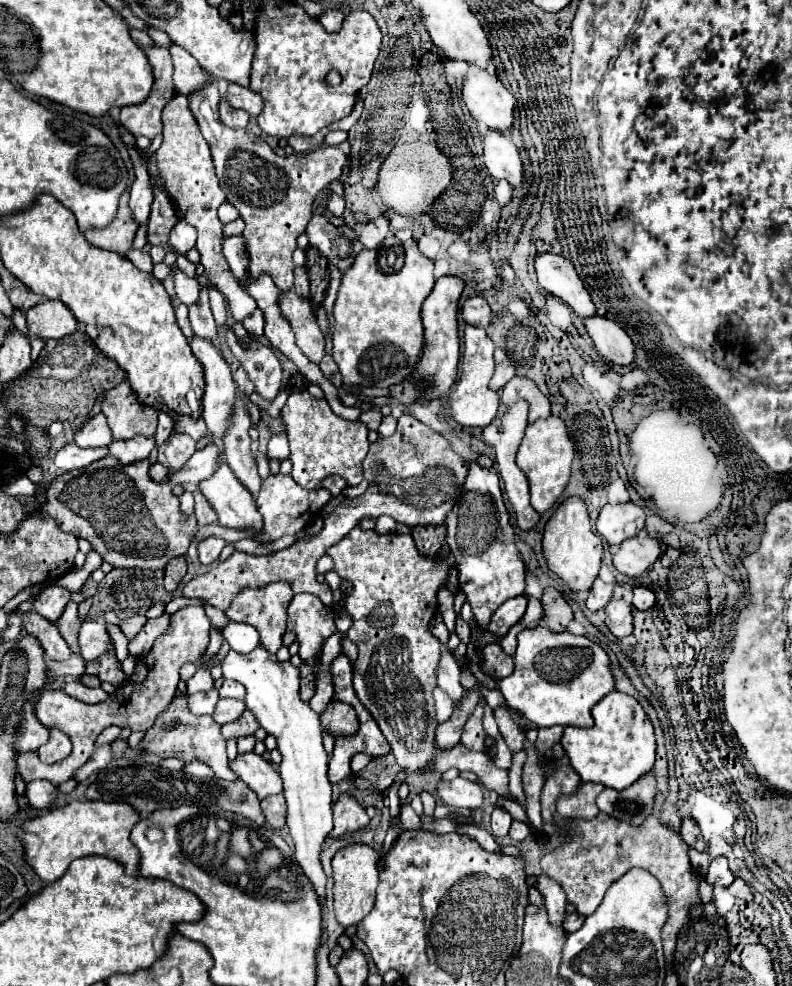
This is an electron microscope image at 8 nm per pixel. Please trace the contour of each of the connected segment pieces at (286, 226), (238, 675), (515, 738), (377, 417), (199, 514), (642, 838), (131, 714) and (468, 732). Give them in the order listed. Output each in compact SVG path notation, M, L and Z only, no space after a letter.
M215 79L201 91L189 95L189 107L207 139L215 163L215 173L227 201L237 207L245 221L245 247L249 255L249 277L269 275L281 291L293 289L293 251L297 249L297 237L305 231L313 217L313 201L323 187L329 187L333 179L341 175L347 155L339 147L323 145L305 155L277 155L269 143L249 133L247 129L231 129L219 121L217 105L221 95Z
M257 647L249 655L229 651L223 661L223 677L235 679L245 685L245 705L257 717L259 725L277 739L277 749L283 755L279 765L279 775L283 779L283 795L287 801L287 827L295 843L295 861L301 865L305 875L311 879L319 901L325 899L325 873L319 863L321 845L329 831L331 823L331 781L327 779L329 757L321 743L319 715L299 697L299 669L289 661L279 663L275 655Z
M503 705L501 709L493 709L493 715L495 715L495 721L497 721L497 725L499 725L499 731L501 731L505 743L509 745L509 749L511 749L511 751L521 751L521 749L523 749L525 735L519 731L517 723L511 719L509 709Z
M372 408L369 411L362 412L359 421L365 423L370 431L377 430L382 421L382 415L378 409Z
M195 491L193 497L195 497L195 517L197 517L199 527L201 527L201 525L215 523L215 521L217 521L217 515L213 513L213 509L211 509L211 505L207 503L207 499L203 497L203 493L201 493L201 491Z
M599 813L591 821L583 821L583 819L571 821L569 831L571 831L571 839L541 859L543 873L553 877L563 887L567 901L577 907L577 913L591 915L603 901L605 891L629 869L641 867L649 871L661 883L661 889L669 905L669 917L661 933L665 957L669 959L673 955L679 929L689 923L689 907L695 903L701 903L697 895L699 875L691 867L687 857L689 845L681 839L677 831L663 825L655 815L647 817L645 825L635 827L635 825L617 821L611 815Z
M201 605L179 609L175 615L171 615L169 629L155 639L151 651L147 655L137 657L133 675L115 693L111 693L105 701L101 701L97 705L87 705L83 701L77 701L75 697L69 697L65 691L45 689L35 703L35 715L45 727L57 727L57 729L65 731L73 741L73 751L65 761L57 761L53 765L41 763L37 753L19 753L17 771L23 777L23 781L29 783L35 779L47 779L53 785L61 785L61 783L73 779L75 771L79 767L83 767L89 761L91 753L95 751L93 743L95 743L97 735L111 725L117 725L119 729L131 729L131 731L151 729L151 725L155 723L155 717L177 695L179 669L185 663L197 663L201 659L201 655L205 653L205 649L209 645L209 629L211 629L211 623Z
M479 703L479 707L473 711L467 725L463 727L461 743L471 751L485 751L485 743L483 743L485 741L485 731L483 731L483 725L481 725L481 717L483 717L483 707Z

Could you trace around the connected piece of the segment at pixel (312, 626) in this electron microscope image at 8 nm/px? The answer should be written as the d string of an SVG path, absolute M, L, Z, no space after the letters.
M311 593L295 595L289 605L287 629L297 635L297 641L301 645L299 657L313 665L315 671L319 669L319 661L315 657L321 651L323 639L337 631L333 619L335 613L331 613L331 609Z

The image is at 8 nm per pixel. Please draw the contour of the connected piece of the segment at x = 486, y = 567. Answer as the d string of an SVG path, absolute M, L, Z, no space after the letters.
M469 463L469 475L465 479L465 493L461 501L451 509L451 513L445 519L447 527L447 545L457 561L457 571L459 571L459 585L463 593L467 595L467 601L471 603L473 615L479 623L479 627L487 627L493 613L497 611L499 605L505 603L505 599L517 597L525 593L525 561L515 545L515 531L509 523L509 513L505 509L503 497L501 497L501 487L499 487L499 477L489 473L487 469L481 469L477 463Z

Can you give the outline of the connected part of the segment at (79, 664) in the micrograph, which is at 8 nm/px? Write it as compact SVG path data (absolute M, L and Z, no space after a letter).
M73 655L67 661L47 661L47 669L49 675L73 675L73 677L81 677L85 673L85 659L81 655Z

